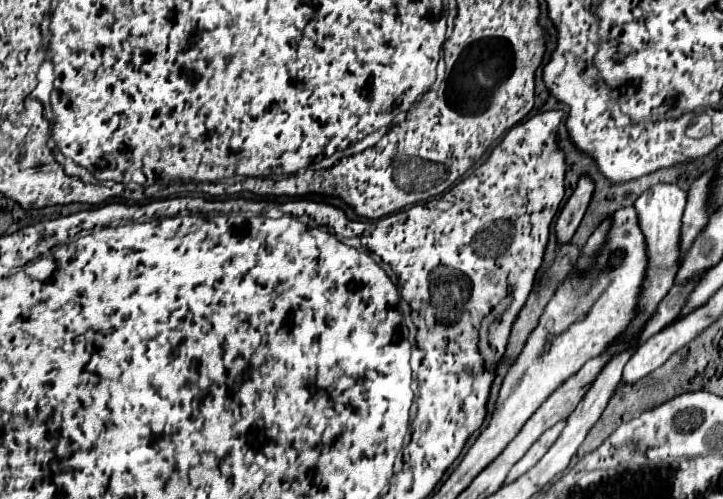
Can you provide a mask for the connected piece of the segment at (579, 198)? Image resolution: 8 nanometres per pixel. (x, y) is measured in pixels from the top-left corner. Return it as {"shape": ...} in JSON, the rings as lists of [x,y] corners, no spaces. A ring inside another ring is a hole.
{"shape":[[[581,178],[575,192],[565,202],[565,206],[555,222],[555,236],[557,236],[559,246],[567,244],[573,238],[573,234],[585,214],[585,208],[589,204],[591,192],[593,192],[593,182],[589,178]]]}

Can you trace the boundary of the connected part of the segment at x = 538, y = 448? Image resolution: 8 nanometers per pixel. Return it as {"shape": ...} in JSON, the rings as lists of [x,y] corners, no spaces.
{"shape":[[[557,422],[555,426],[551,426],[549,430],[545,430],[545,434],[541,434],[541,438],[527,450],[527,454],[511,468],[511,472],[507,474],[507,480],[505,482],[513,482],[519,476],[523,476],[529,468],[533,468],[545,456],[545,452],[549,450],[549,446],[553,446],[555,438],[561,434],[563,428],[565,428],[565,422]]]}

